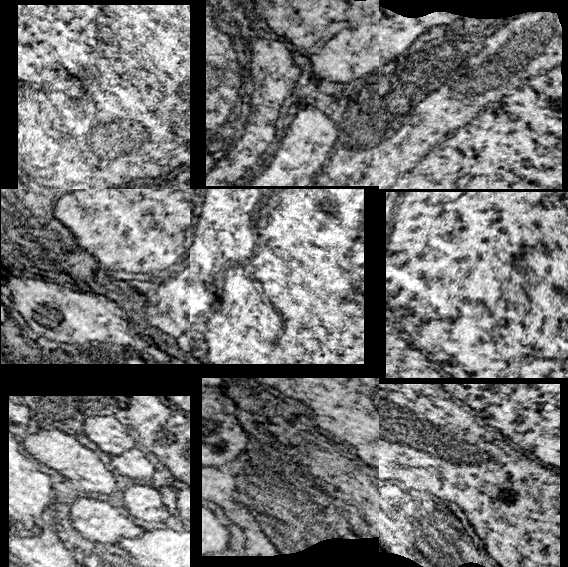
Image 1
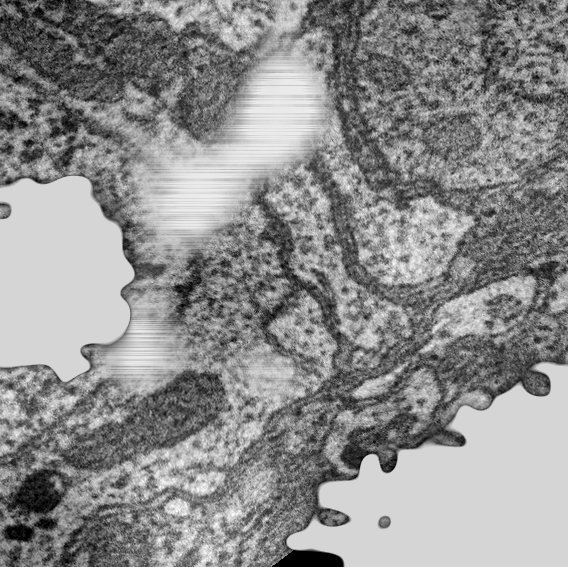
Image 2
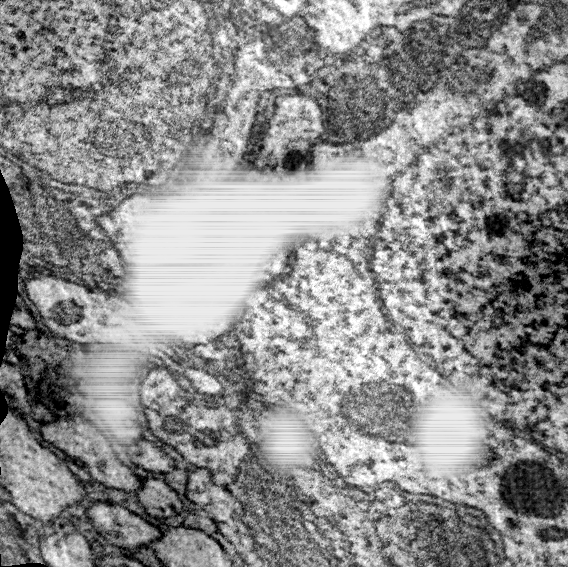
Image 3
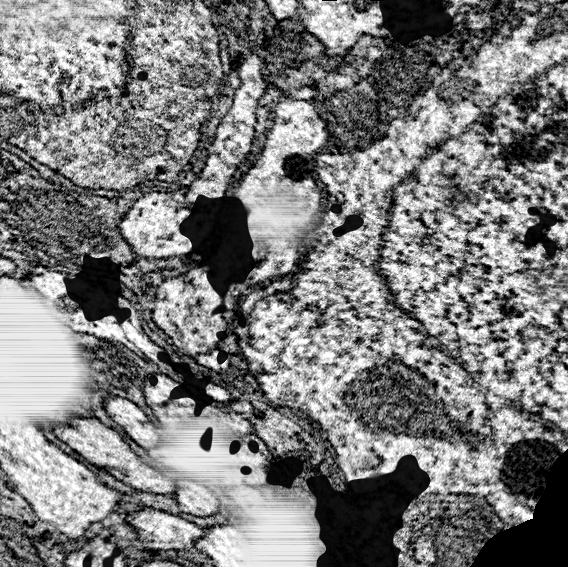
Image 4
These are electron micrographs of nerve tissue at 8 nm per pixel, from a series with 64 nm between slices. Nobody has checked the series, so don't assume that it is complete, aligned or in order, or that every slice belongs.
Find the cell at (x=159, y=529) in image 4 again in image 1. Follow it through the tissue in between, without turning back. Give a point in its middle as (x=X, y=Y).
(x=98, y=521)

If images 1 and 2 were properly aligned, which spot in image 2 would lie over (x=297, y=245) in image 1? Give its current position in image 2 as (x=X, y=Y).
(x=246, y=253)

